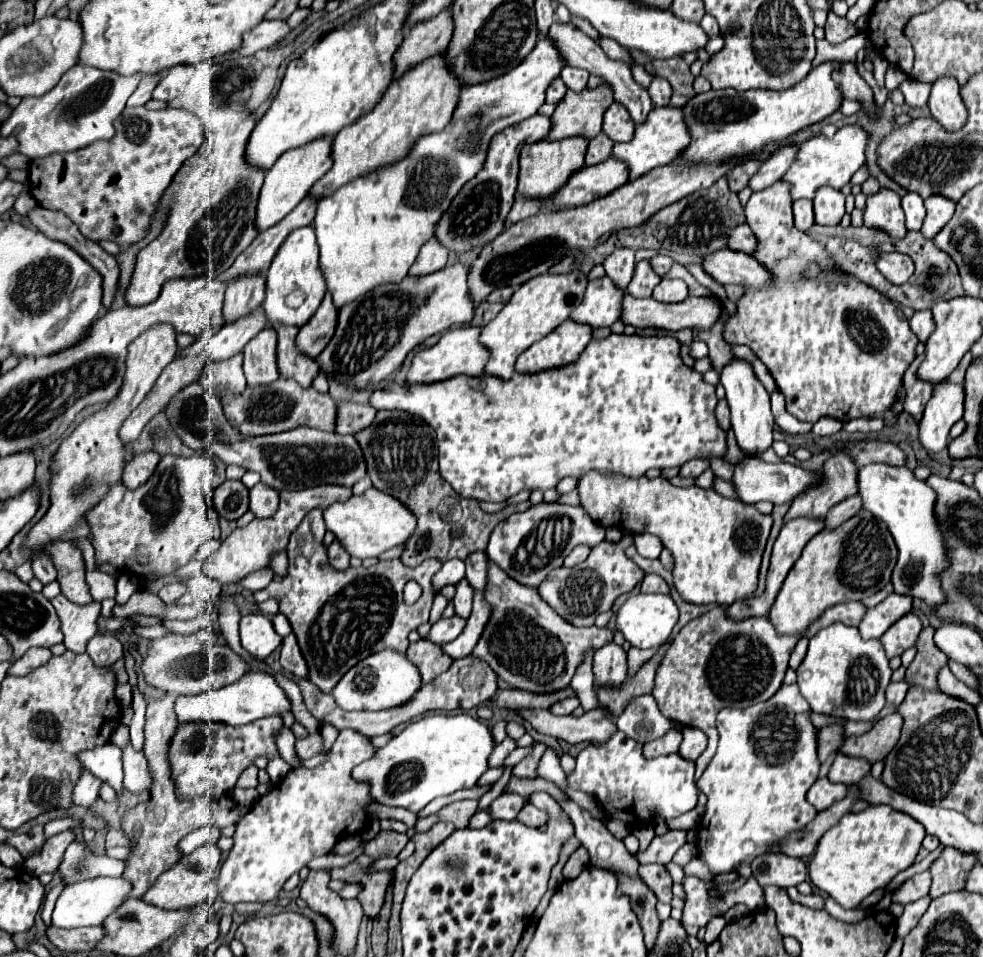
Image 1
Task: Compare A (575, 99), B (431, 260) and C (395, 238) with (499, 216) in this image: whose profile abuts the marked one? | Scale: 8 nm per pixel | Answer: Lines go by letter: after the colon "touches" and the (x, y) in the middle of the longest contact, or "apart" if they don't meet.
A: touches (550, 128)
B: touches (443, 244)
C: touches (461, 191)

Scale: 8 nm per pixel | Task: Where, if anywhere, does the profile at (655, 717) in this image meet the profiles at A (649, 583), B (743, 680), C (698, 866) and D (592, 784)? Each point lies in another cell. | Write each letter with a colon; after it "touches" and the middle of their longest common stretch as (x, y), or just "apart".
A: apart
B: touches (660, 709)
C: apart
D: touches (630, 737)

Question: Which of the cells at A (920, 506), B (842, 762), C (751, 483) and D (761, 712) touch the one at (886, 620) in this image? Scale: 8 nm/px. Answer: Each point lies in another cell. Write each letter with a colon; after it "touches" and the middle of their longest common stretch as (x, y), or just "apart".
A: touches (903, 594)
B: apart
C: apart
D: apart

